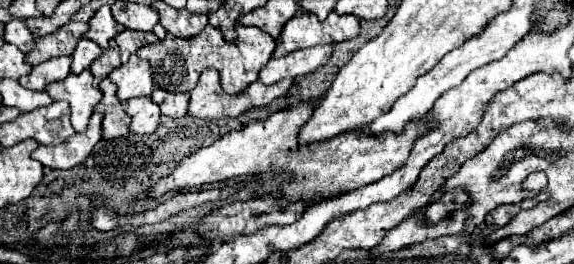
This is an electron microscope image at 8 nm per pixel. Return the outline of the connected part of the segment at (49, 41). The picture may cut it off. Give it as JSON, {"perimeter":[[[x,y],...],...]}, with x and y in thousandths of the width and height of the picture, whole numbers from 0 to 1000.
{"perimeter":[[[117,83],[92,129],[71,136],[61,152],[61,182],[44,212],[44,235],[61,250],[96,212],[124,212],[134,159],[152,121],[152,91],[145,83]]]}

